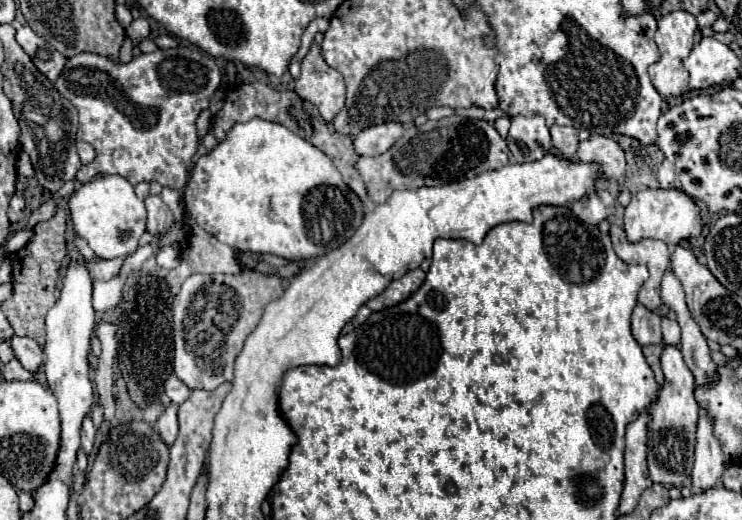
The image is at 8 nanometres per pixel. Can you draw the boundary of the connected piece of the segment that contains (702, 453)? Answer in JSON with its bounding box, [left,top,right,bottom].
[691,409,725,493]

